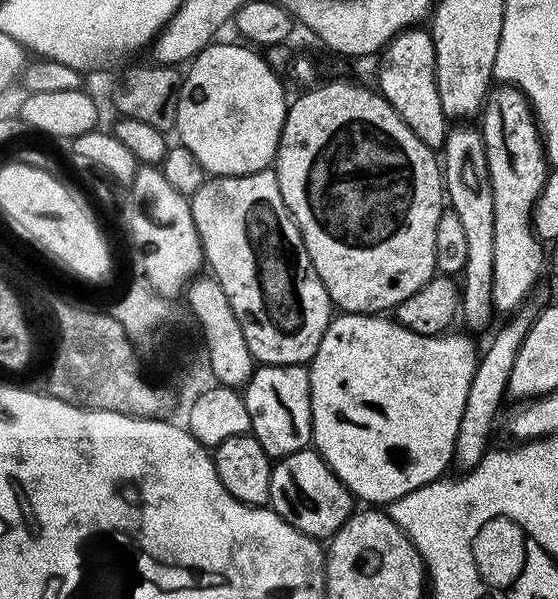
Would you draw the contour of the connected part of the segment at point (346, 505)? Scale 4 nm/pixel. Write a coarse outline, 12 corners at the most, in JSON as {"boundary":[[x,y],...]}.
{"boundary":[[314,448],[271,468],[270,509],[316,540],[353,495]]}

